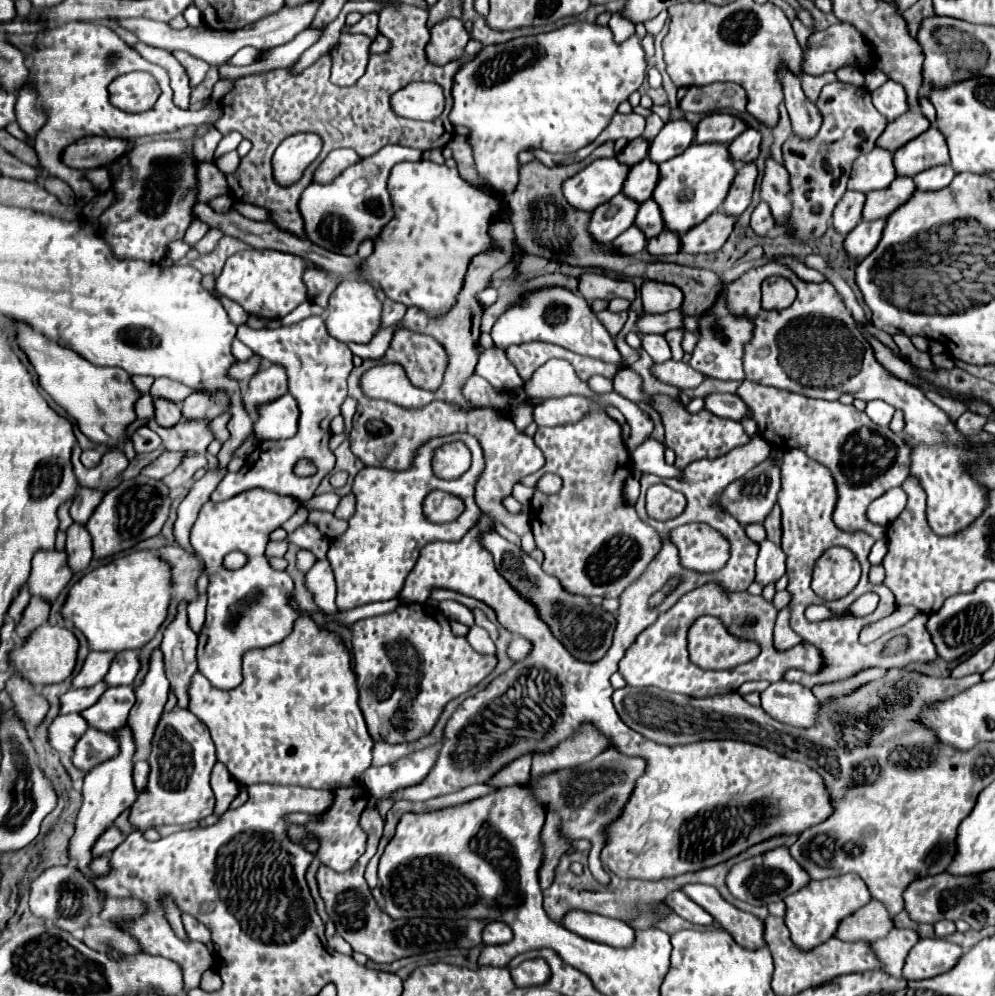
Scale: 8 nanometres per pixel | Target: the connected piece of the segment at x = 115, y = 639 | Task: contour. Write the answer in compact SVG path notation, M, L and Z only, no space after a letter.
M152 550L132 552L84 574L68 592L62 618L70 620L88 640L92 652L138 650L150 642L166 618L170 604L168 564Z

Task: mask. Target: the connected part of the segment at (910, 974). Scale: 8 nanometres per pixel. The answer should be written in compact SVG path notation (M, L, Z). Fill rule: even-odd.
M918 938L916 946L912 946L912 950L906 956L902 976L908 980L934 978L950 970L960 956L962 956L962 948L948 940Z

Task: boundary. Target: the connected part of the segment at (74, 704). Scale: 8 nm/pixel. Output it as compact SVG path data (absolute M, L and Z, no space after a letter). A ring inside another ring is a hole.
M98 682L96 686L84 688L84 690L68 690L64 696L60 696L60 714L80 714L92 704L98 702L98 698L104 694L106 684Z

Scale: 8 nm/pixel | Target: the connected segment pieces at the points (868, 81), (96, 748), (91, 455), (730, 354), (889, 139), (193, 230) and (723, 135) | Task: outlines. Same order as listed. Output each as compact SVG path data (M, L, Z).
M872 68L872 70L864 72L864 86L866 86L866 90L870 90L870 92L876 90L876 88L880 88L886 80L888 80L886 74L880 72L878 68Z
M88 728L84 736L76 742L72 762L78 770L88 772L94 766L102 764L104 760L112 758L116 752L118 752L118 742L112 738L112 734Z
M94 448L94 450L84 450L82 456L80 456L80 462L86 466L86 468L92 468L100 462L102 458L102 450L100 448Z
M720 296L720 302L716 308L706 312L704 318L700 318L700 340L692 352L690 366L708 378L720 378L720 380L744 380L742 370L742 344L752 336L752 324L746 318L730 316L726 310L726 300Z
M908 110L906 114L896 118L894 122L888 122L886 130L876 140L876 146L884 148L888 152L896 152L906 142L910 142L912 138L916 138L918 134L922 134L928 128L930 128L930 122L918 110L916 112Z
M194 218L184 235L184 242L193 248L209 230L208 224Z
M712 112L698 122L694 142L698 142L698 144L704 144L704 142L728 144L744 130L746 130L746 124L740 118L722 114L722 112Z

